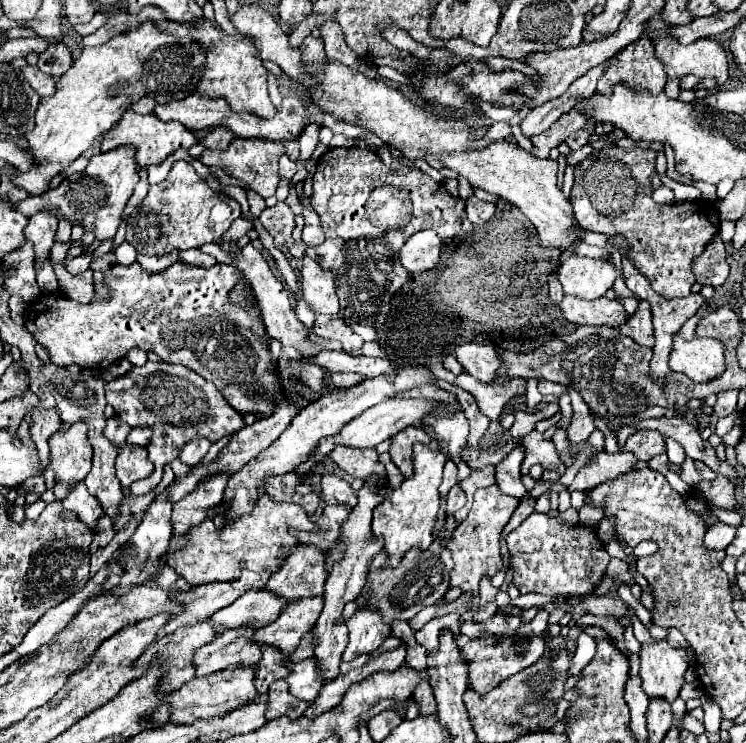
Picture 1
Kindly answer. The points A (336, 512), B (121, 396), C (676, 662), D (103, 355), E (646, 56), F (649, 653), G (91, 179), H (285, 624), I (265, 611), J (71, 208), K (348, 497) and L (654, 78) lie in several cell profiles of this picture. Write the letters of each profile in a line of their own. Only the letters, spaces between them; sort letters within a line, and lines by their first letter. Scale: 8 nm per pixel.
A
B
C F
D
E L
G J
H
I
K

